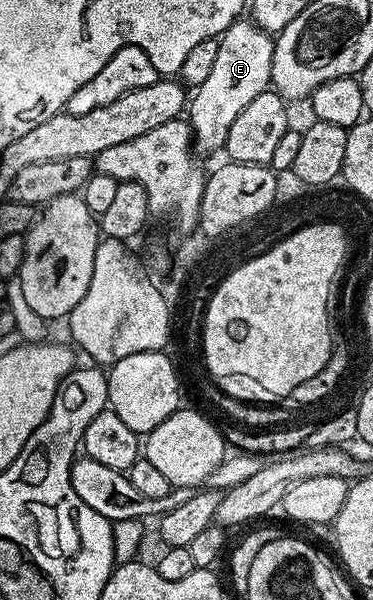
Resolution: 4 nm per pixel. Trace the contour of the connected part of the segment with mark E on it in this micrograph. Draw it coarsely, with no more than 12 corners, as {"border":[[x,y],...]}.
{"border":[[253,19],[223,31],[188,122],[206,153],[267,92],[275,38]]}

